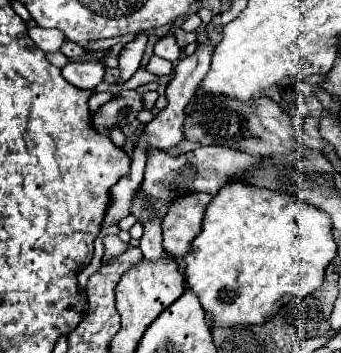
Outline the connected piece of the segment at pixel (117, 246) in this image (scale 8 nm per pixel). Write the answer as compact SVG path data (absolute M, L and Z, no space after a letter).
M109 234L103 238L103 248L105 248L105 254L103 254L103 260L111 260L115 254L121 254L123 248L127 248L125 242L119 240L119 236L115 234Z

